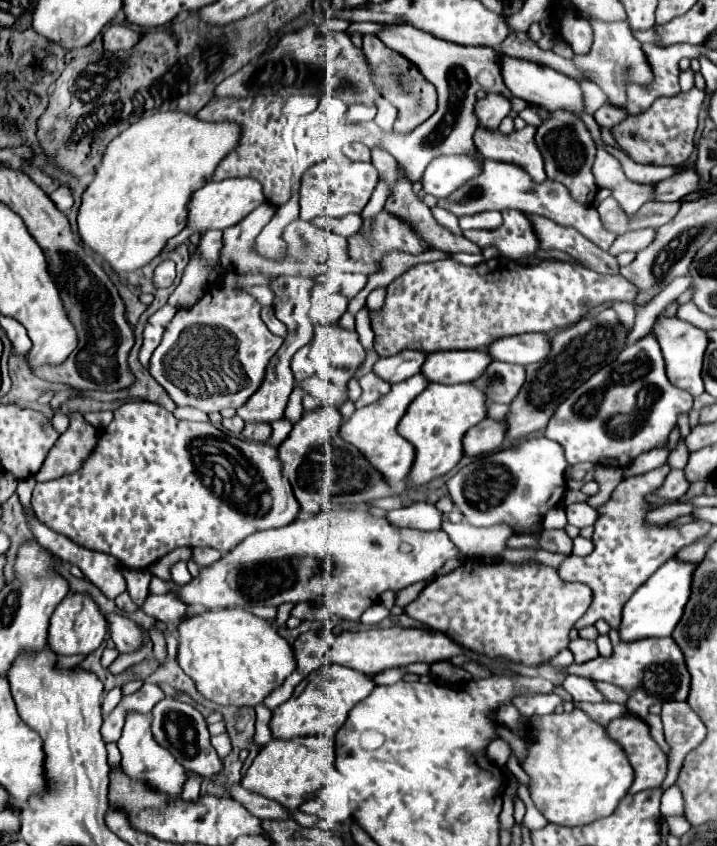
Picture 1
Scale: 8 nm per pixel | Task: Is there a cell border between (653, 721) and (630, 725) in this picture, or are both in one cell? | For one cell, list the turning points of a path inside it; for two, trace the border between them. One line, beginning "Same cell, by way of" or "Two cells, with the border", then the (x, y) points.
Two cells, with the border (645, 720), (646, 724), (648, 725), (650, 734), (652, 735), (652, 738), (658, 743), (658, 745), (662, 748), (663, 752), (667, 756)

